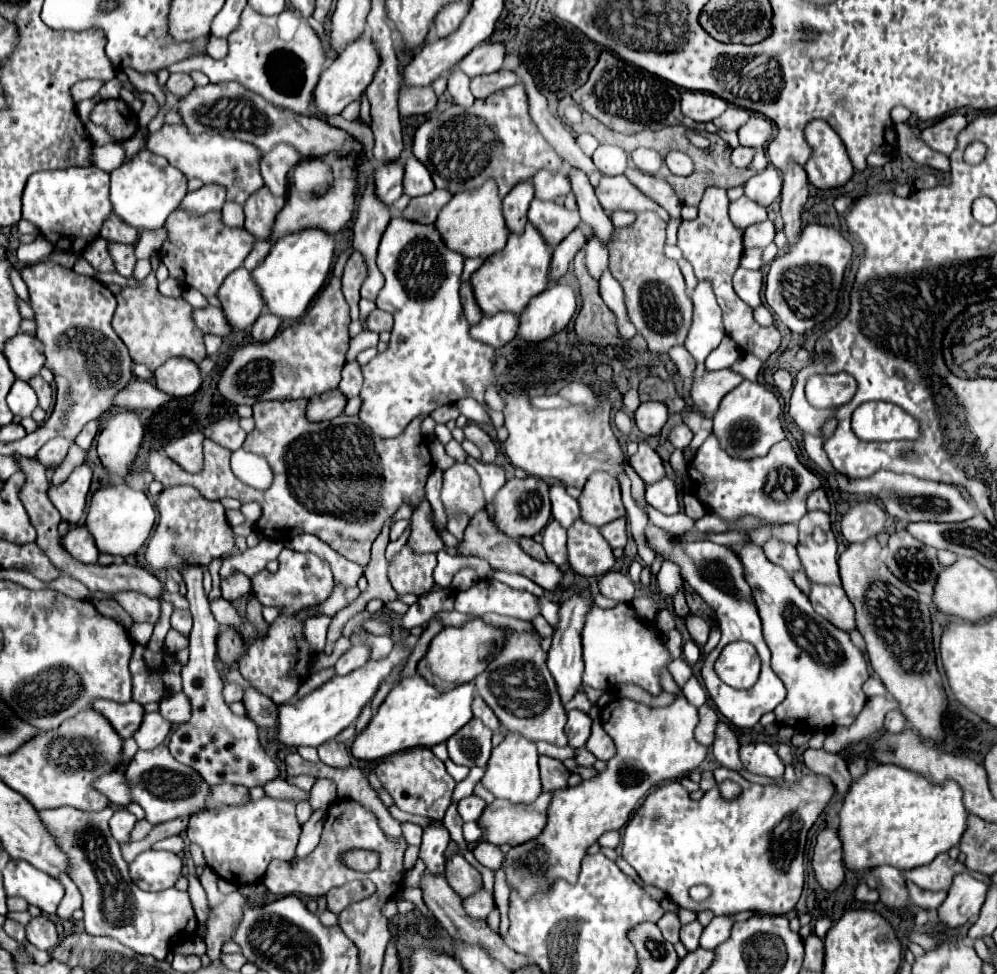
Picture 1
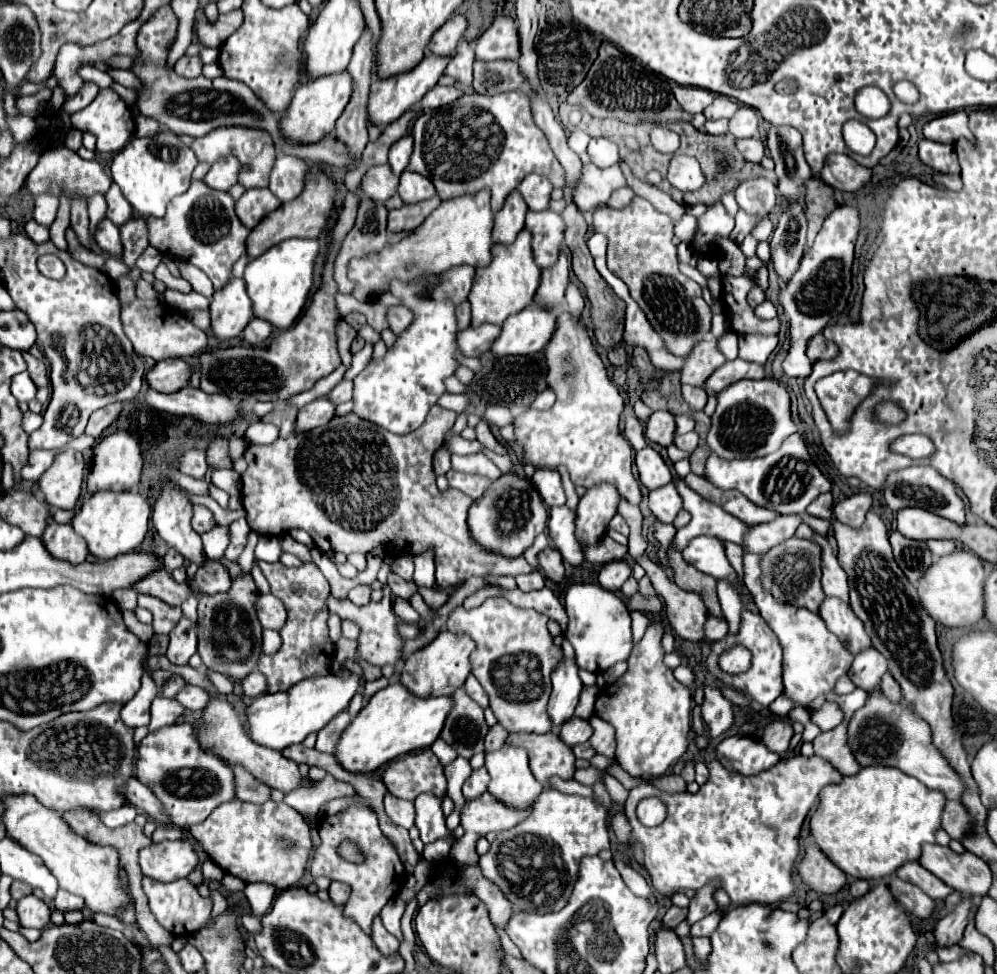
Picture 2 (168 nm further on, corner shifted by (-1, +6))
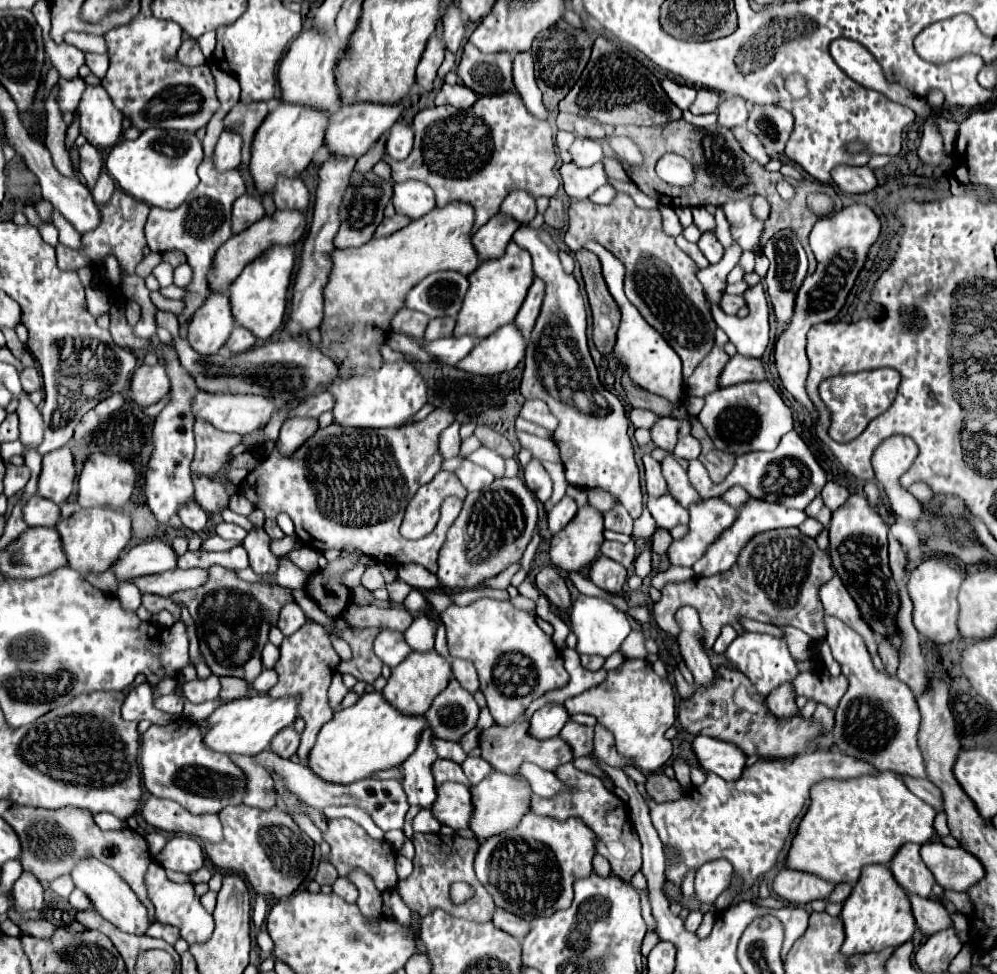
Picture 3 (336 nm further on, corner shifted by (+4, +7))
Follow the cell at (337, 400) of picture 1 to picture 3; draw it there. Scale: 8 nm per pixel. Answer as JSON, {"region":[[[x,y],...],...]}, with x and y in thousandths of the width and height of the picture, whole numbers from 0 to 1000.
{"region":[[[288,430],[282,438],[278,459],[282,465],[294,465],[298,457],[304,457],[318,443],[318,430]]]}

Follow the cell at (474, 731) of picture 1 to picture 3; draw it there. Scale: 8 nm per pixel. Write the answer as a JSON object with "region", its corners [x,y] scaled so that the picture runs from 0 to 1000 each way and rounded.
{"region":[[[454,695],[450,703],[436,716],[432,728],[426,732],[436,757],[460,761],[462,755],[478,744],[480,726],[472,711],[468,711]]]}

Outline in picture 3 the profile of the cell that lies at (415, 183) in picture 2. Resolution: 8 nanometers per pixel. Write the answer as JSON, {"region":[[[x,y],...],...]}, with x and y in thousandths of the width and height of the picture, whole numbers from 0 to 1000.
{"region":[[[408,186],[394,190],[394,213],[400,221],[420,225],[436,215],[434,194],[422,186]]]}

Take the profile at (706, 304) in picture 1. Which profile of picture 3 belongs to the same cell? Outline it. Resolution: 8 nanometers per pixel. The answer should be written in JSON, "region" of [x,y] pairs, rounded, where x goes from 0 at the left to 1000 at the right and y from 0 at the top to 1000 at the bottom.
{"region":[[[707,237],[707,239],[703,241],[703,245],[699,247],[699,252],[701,252],[701,256],[705,258],[705,262],[711,266],[711,270],[723,268],[723,260],[725,260],[727,256],[725,256],[725,252],[721,249],[717,237]]]}

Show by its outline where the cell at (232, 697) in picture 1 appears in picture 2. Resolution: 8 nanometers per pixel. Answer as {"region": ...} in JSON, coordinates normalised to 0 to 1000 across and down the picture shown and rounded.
{"region":[[[253,688],[253,692],[249,692],[249,694],[241,700],[241,704],[243,704],[245,715],[257,717],[257,715],[261,715],[261,713],[267,710],[267,696],[265,696],[259,688]]]}

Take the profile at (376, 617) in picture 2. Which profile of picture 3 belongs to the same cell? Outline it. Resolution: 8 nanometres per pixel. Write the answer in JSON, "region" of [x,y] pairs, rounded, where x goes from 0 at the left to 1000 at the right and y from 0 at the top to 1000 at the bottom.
{"region":[[[390,646],[378,652],[374,666],[376,666],[376,672],[390,685],[398,685],[412,670],[412,664],[408,662],[404,650],[390,648]]]}

